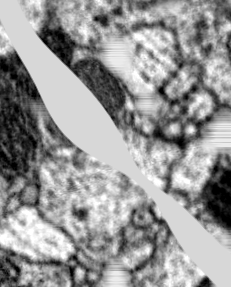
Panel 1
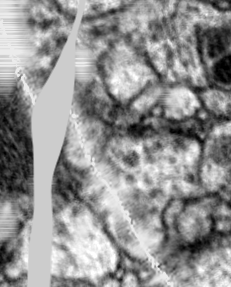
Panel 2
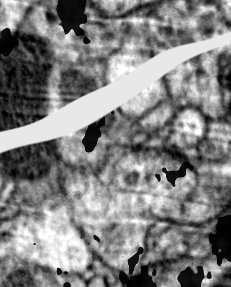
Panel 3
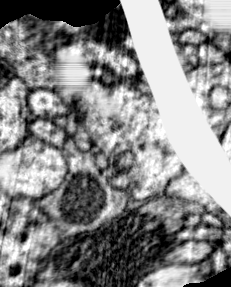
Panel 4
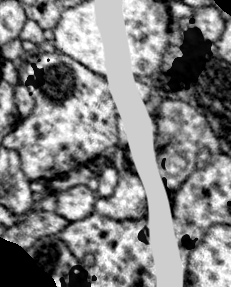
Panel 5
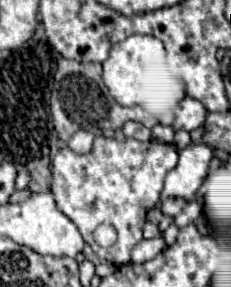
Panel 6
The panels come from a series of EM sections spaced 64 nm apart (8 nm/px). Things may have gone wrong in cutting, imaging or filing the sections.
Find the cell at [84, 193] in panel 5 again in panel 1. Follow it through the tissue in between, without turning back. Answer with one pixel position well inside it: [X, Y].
[202, 106]

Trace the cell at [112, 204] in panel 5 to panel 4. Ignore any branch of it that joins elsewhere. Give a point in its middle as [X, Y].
[34, 168]

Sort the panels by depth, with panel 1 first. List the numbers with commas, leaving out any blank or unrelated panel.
1, 6, 4, 3, 2, 5

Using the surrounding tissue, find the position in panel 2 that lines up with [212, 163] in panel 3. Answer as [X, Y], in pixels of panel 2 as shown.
[214, 127]

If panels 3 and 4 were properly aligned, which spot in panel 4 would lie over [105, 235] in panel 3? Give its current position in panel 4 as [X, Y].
[212, 111]

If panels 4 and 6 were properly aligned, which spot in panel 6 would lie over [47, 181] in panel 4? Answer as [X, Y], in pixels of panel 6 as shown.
[116, 80]

